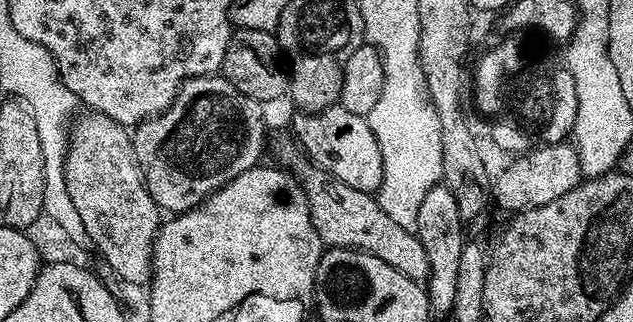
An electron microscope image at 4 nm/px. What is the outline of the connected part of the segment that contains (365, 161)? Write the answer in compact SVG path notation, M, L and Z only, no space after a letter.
M333 105L317 113L296 115L298 116L294 119L293 134L301 150L308 153L315 164L321 165L352 189L377 192L384 177L384 161L382 150L372 133L367 116L352 113L341 105Z

